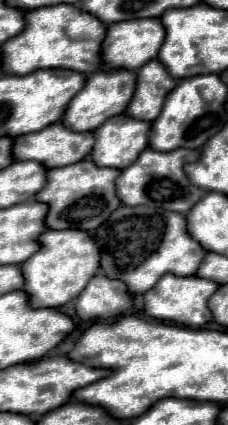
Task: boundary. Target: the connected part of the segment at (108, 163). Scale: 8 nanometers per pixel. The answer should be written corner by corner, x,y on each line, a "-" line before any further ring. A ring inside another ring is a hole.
128,115
110,117
102,127
94,129
92,161
98,167
124,169
148,147
150,123
130,119

